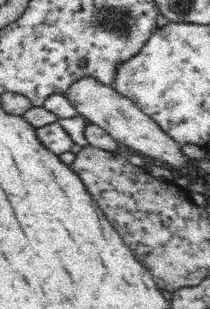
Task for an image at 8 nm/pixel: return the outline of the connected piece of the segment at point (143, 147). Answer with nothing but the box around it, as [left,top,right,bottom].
[64,77,193,167]

